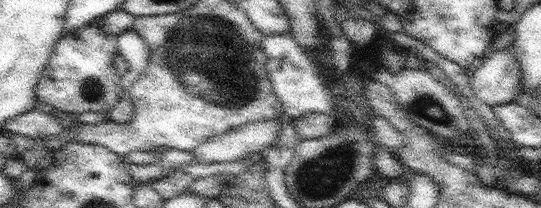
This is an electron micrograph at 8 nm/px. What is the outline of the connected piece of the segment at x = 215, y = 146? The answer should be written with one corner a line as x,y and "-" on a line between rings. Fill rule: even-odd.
278,115
268,121
240,125
223,135
213,137
193,151
200,163
230,163
244,159
249,153
257,156
278,142
280,134
282,127

